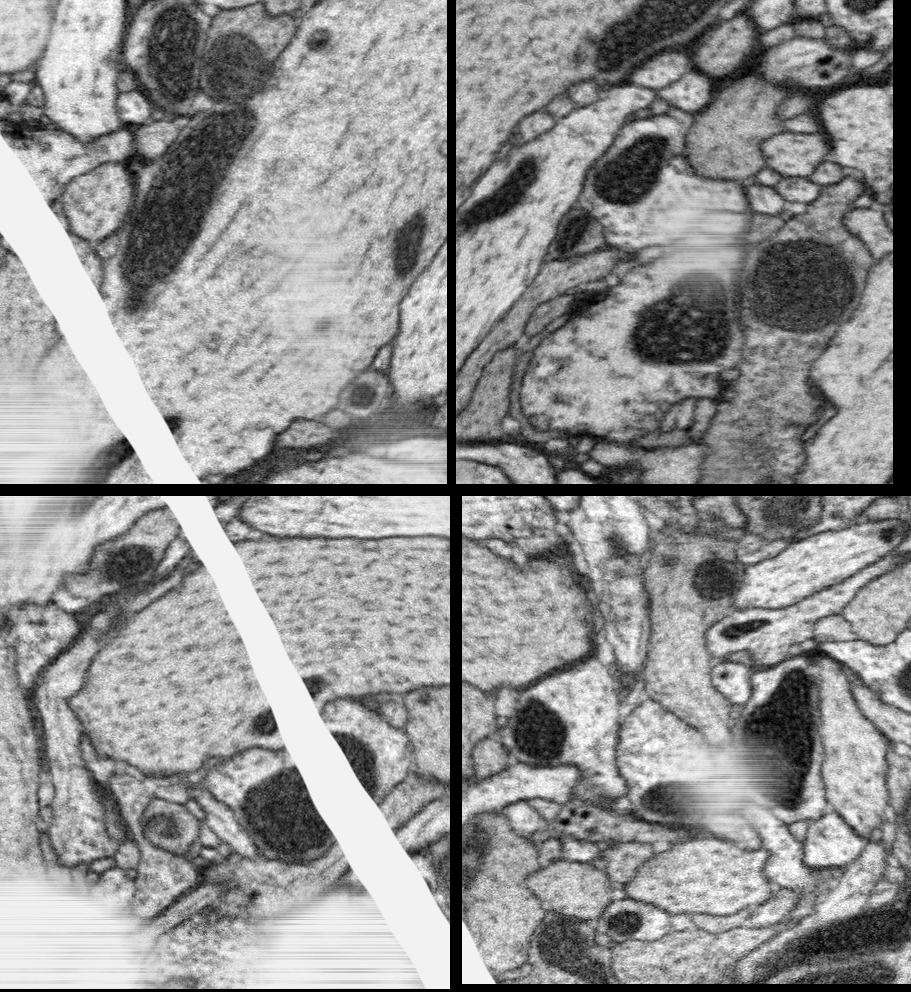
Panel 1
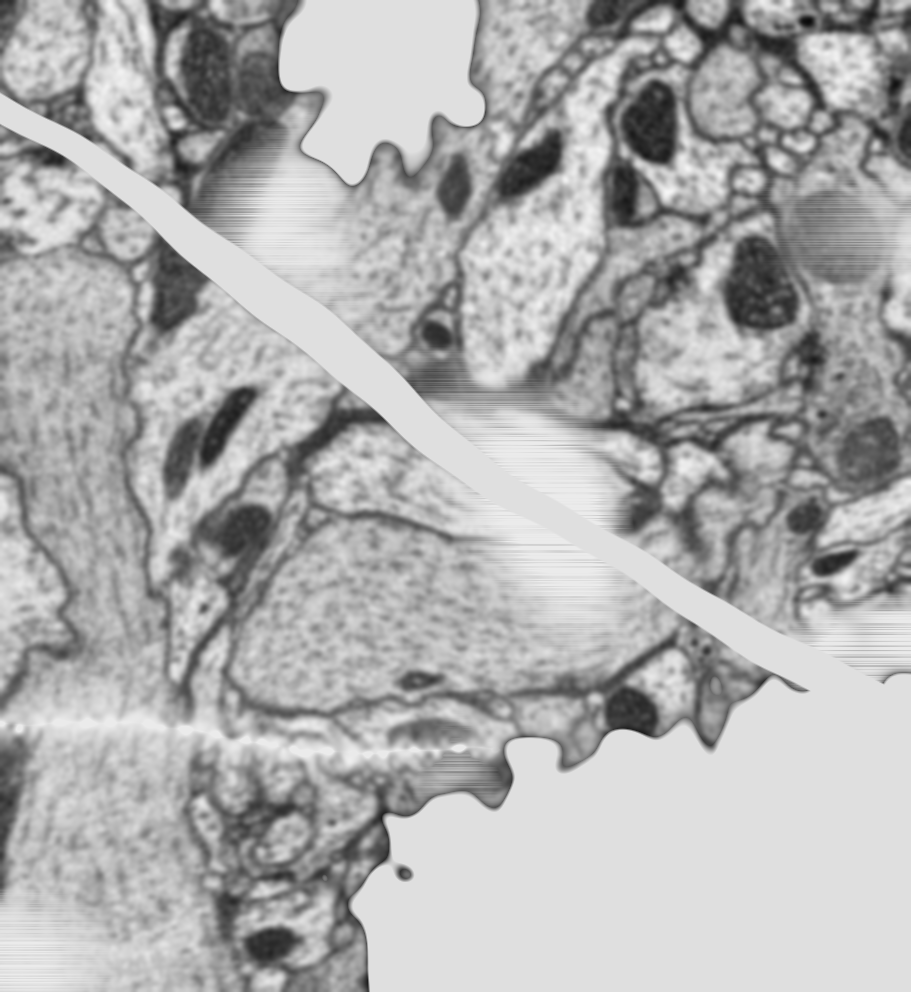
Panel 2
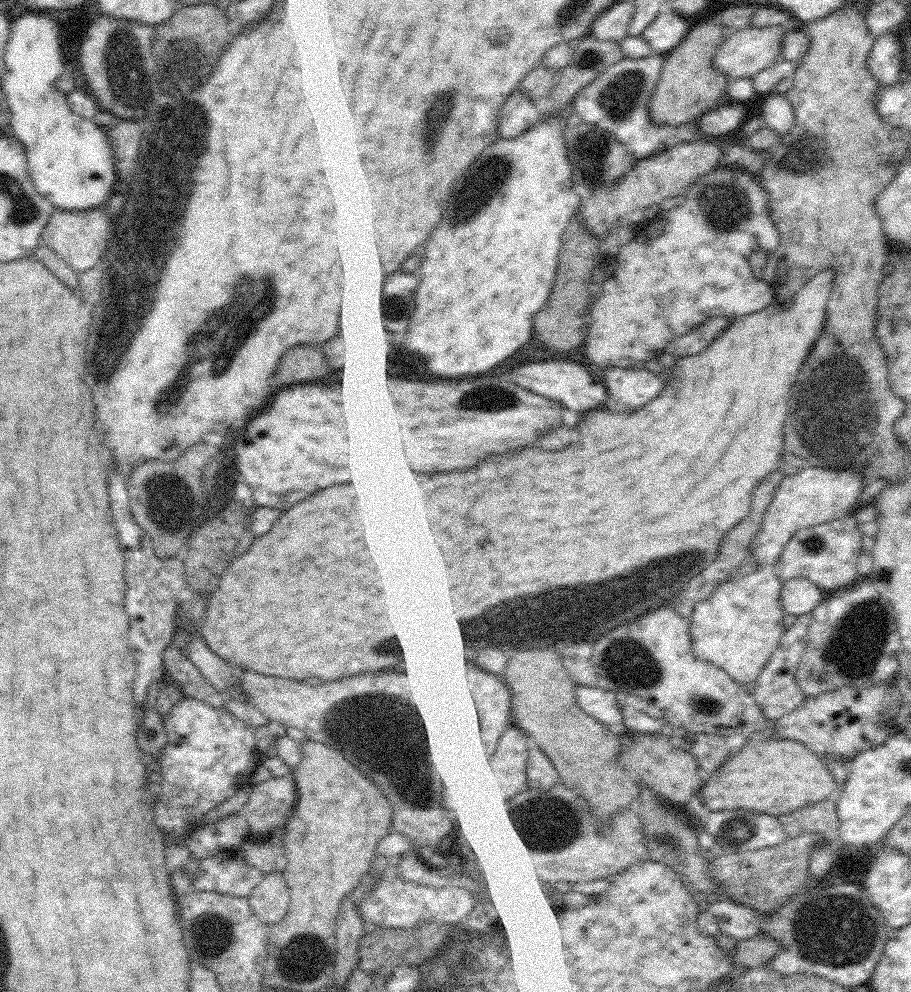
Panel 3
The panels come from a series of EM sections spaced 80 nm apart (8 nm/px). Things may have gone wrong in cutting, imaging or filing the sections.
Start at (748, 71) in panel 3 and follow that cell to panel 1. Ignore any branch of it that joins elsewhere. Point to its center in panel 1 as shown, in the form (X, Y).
(796, 154)

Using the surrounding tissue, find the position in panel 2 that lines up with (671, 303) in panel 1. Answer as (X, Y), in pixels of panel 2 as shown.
(739, 273)

